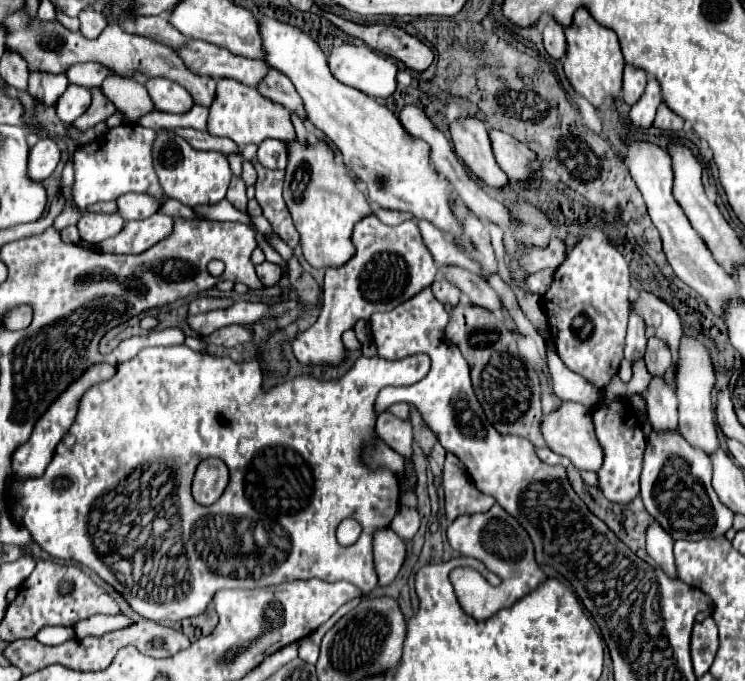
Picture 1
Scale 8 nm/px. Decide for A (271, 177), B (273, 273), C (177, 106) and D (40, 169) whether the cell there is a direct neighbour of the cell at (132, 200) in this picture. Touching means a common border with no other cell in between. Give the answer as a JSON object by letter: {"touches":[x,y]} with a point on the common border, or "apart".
{"A":"apart","B":"apart","C":"apart","D":"apart"}

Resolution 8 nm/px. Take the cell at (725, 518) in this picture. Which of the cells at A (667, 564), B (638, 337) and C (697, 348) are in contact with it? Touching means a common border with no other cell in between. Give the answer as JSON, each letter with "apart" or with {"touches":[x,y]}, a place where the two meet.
{"A":{"touches":[664,529]},"B":"apart","C":{"touches":[692,445]}}

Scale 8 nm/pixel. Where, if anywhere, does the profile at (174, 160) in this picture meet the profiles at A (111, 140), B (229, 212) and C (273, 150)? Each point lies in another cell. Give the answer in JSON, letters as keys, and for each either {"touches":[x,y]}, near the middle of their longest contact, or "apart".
{"A":{"touches":[154,166]},"B":{"touches":[210,206]},"C":"apart"}

